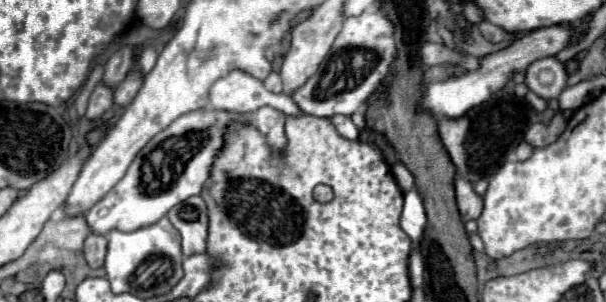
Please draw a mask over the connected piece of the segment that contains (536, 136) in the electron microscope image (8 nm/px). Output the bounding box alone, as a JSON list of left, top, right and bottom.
[525,113,565,149]

